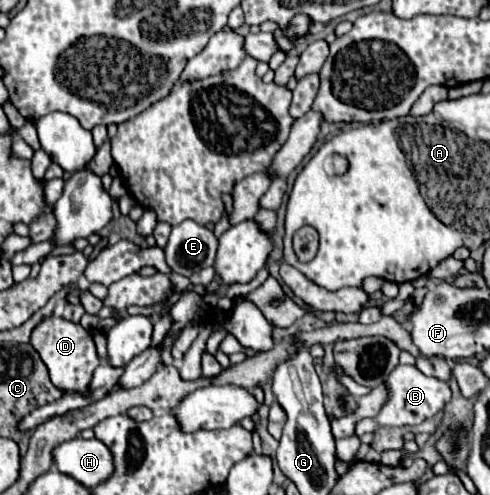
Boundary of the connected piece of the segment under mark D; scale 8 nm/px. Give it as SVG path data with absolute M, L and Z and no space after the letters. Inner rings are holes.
M51 314L51 316L43 318L39 322L39 326L35 326L35 330L31 332L31 344L39 352L45 366L49 368L51 382L59 390L63 390L63 392L71 392L71 390L85 392L89 388L93 370L101 364L101 360L97 356L97 348L95 348L91 332L87 332L81 324L67 322L65 318Z

